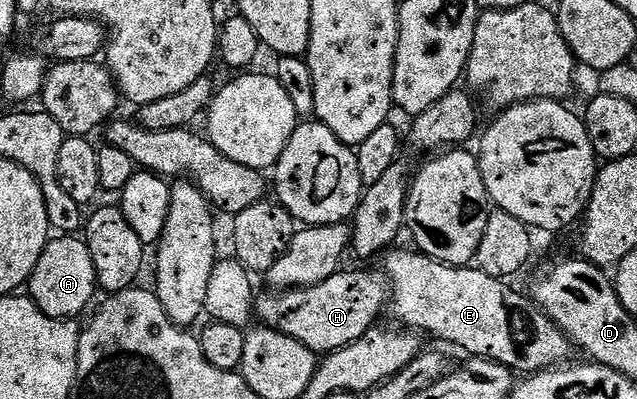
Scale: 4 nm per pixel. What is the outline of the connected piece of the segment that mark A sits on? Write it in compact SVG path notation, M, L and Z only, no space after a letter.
M58 235L46 244L28 282L28 296L44 311L44 315L59 319L78 319L90 305L94 293L99 292L96 279L96 263L92 263L92 251L78 235Z

